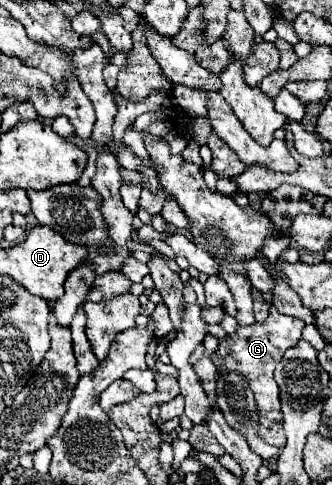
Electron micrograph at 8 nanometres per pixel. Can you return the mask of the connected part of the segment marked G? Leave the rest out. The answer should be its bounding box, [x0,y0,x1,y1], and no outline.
[218,307,304,447]

